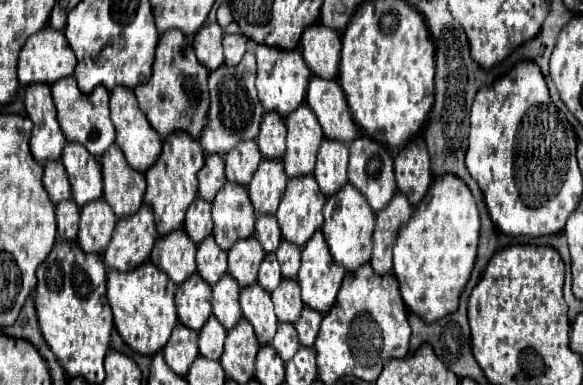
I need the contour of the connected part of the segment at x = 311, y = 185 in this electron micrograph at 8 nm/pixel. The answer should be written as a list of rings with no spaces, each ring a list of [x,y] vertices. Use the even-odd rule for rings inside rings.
[[[314,175],[288,179],[286,193],[276,211],[282,237],[302,247],[322,227],[324,203],[326,195],[320,191]]]

